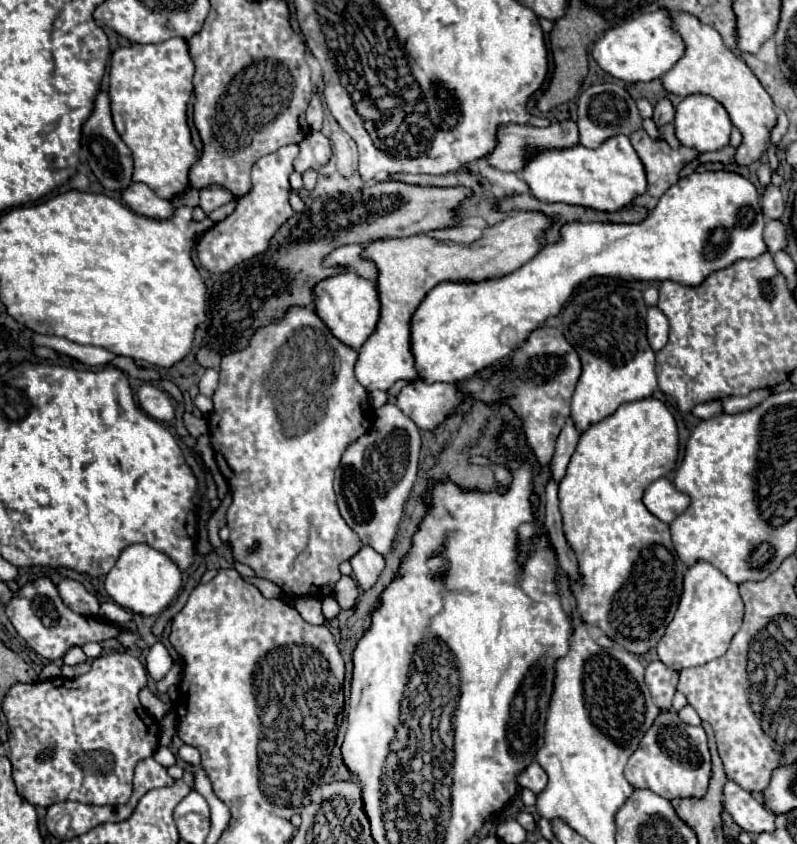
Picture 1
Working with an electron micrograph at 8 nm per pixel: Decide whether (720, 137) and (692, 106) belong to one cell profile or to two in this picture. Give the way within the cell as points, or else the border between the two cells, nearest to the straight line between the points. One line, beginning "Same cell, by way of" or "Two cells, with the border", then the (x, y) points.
Same cell, by way of (712, 118)

